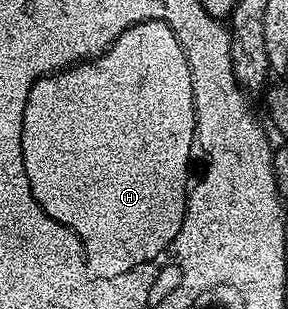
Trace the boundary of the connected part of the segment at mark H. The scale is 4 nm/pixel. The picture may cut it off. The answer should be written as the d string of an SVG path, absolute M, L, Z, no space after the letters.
M139 21L130 29L123 31L119 39L105 53L92 61L82 61L62 69L48 77L41 77L29 92L27 107L23 111L23 131L21 132L23 147L23 167L27 171L27 179L31 183L31 191L51 215L51 219L67 227L81 241L81 251L85 254L85 270L94 279L111 279L115 275L123 275L132 269L140 270L141 265L153 261L168 250L169 244L179 235L179 227L185 218L185 202L191 188L189 177L189 160L195 157L195 111L193 110L193 92L191 91L191 71L187 67L187 59L179 39L175 39L175 31L165 21Z

